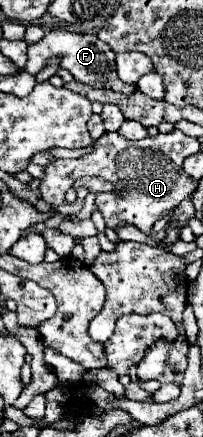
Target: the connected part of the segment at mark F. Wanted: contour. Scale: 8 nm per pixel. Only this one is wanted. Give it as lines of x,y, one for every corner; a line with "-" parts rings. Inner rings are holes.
48,30
44,34
44,38
40,42
34,42
28,46
28,62
26,62
26,72
28,74
38,74
48,60
58,58
60,60
60,68
66,68
74,80
82,80
84,84
92,86
92,88
110,88
122,94
132,92
134,88
130,84
124,84
118,76
116,76
116,62
114,62
114,52
108,44
104,44
96,34
74,34
68,30

